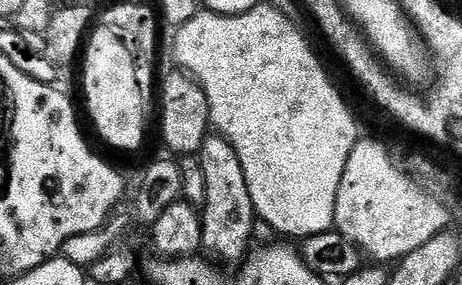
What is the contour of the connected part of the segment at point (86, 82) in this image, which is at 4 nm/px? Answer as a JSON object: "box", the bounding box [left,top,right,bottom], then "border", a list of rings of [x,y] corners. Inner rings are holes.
{"box":[81,28,147,150],"border":[[[95,28],[90,31],[89,37],[86,39],[81,66],[82,62],[83,98],[87,101],[87,114],[91,117],[96,132],[115,150],[137,149],[147,134],[147,118],[143,115],[143,86],[139,83],[141,70],[135,65],[135,58],[129,52],[129,48],[119,39],[114,30]]]}

